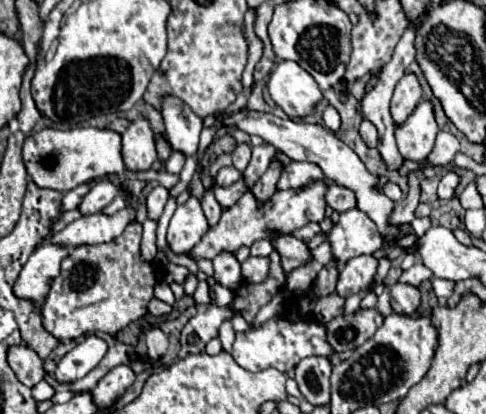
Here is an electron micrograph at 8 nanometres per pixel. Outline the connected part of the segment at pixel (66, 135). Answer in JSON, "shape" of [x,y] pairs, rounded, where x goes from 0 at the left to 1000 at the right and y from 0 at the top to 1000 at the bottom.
{"shape":[[[88,309],[56,329],[47,353],[47,391],[80,454],[101,454],[117,464],[142,464],[187,430],[212,420],[253,420],[253,367],[249,367],[249,324],[224,309]]]}

